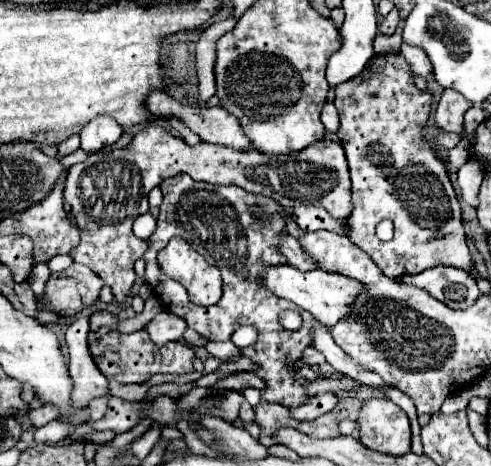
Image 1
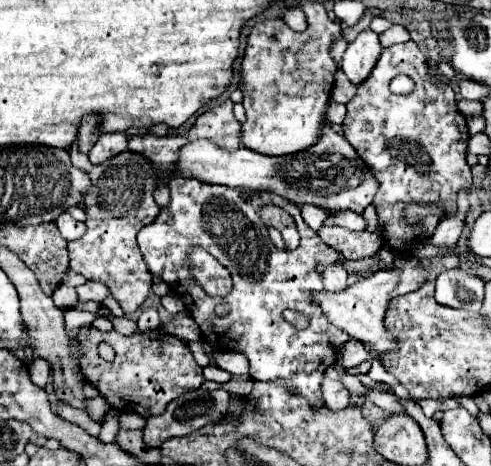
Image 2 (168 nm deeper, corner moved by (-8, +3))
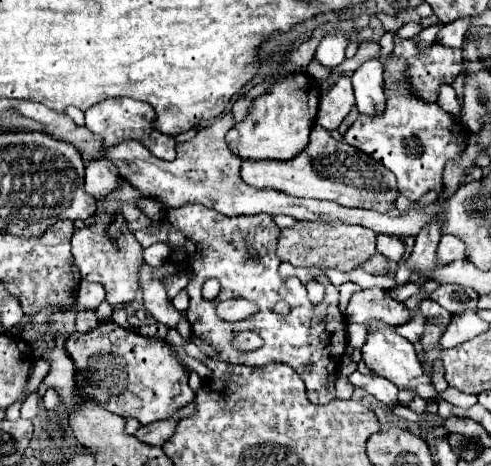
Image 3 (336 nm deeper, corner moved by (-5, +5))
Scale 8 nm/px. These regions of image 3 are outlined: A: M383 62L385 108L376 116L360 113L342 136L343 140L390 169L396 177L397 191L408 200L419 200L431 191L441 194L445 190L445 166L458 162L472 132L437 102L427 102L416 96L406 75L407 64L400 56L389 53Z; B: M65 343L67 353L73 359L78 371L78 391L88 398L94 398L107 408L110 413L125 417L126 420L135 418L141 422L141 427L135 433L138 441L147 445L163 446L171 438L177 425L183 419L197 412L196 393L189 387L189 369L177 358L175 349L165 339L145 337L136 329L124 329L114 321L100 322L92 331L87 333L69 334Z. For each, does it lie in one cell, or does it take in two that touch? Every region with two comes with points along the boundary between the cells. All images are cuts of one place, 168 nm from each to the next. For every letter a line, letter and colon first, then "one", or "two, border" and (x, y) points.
A: one
B: two, border (195, 400), (193, 399), (184, 404), (167, 418), (153, 420), (142, 426)

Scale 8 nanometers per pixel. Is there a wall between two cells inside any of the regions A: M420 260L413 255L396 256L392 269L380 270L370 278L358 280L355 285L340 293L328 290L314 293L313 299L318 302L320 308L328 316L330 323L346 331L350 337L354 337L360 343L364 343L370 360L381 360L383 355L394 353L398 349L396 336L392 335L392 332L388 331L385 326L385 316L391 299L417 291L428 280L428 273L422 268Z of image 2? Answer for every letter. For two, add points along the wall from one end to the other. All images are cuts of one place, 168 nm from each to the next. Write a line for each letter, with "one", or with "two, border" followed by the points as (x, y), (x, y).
A: one

